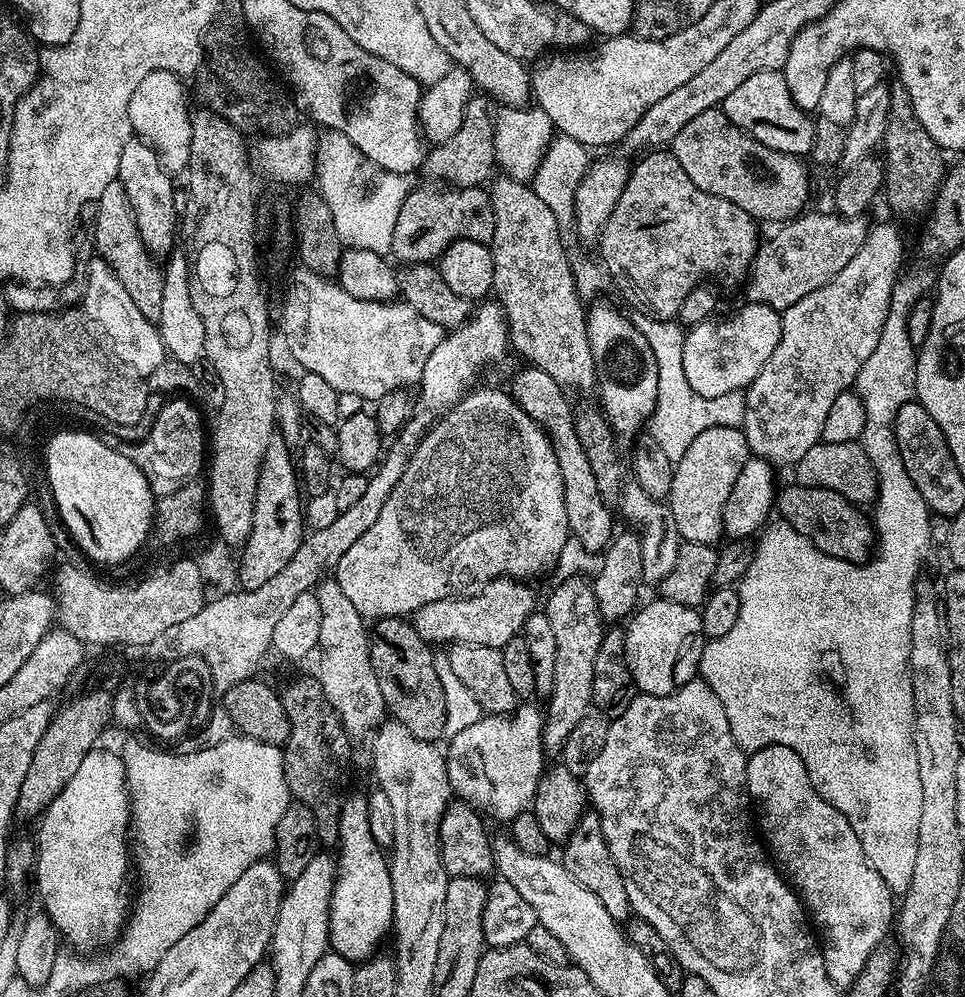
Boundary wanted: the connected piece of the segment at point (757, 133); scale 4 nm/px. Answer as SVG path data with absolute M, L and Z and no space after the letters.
M783 71L750 74L750 78L742 82L742 86L737 86L724 99L722 111L734 126L738 126L746 134L762 142L762 146L770 146L770 150L778 150L801 158L811 153L813 117L803 112L794 102L786 86Z

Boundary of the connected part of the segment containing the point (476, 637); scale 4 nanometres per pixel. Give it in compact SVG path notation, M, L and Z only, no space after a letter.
M500 576L497 580L489 580L475 594L460 594L455 598L422 606L411 617L410 623L416 633L433 646L477 644L504 648L510 638L523 633L526 618L538 608L535 594L524 584L527 583L516 578Z

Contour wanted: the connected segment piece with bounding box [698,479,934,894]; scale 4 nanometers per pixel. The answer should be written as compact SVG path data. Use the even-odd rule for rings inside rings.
M905 479L904 512L880 512L874 516L876 530L876 547L874 558L863 563L853 564L850 560L839 560L827 556L818 546L814 546L798 530L783 522L772 522L759 533L755 541L756 556L750 562L750 570L740 579L740 609L738 622L722 638L708 640L704 645L704 653L700 659L699 679L704 680L718 694L718 702L722 702L722 710L726 710L726 722L730 722L730 734L734 734L734 742L746 754L762 750L771 744L790 746L798 758L806 766L806 774L810 774L810 782L814 790L834 810L838 810L850 822L854 834L858 834L858 842L862 842L864 856L868 864L886 882L893 894L908 891L914 862L918 854L918 822L922 818L922 786L918 779L918 754L914 746L916 737L916 715L914 714L914 690L912 689L912 670L910 668L910 634L914 618L914 602L918 591L916 579L920 576L920 567L928 556L928 547L932 544L933 513L924 507L922 497L916 495L914 482Z

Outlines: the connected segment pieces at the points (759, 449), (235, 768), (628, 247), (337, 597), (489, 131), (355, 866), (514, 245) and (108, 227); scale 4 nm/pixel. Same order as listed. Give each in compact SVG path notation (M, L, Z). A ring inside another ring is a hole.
M873 223L868 229L866 242L862 242L858 254L854 254L854 258L850 258L850 262L846 262L846 266L842 266L842 270L838 270L838 274L834 274L834 278L830 278L830 282L826 282L826 286L818 286L818 290L810 290L810 294L806 294L806 298L801 298L799 302L794 302L794 306L783 309L780 318L782 338L778 338L778 346L774 346L774 354L770 354L766 366L762 366L762 370L758 370L758 378L754 378L754 382L749 384L744 392L746 418L742 427L746 434L748 451L755 459L764 460L773 466L779 466L779 464L795 466L805 456L806 450L810 450L810 446L821 443L822 426L826 422L826 414L830 414L830 406L833 404L834 398L845 395L855 385L858 370L862 370L862 362L866 362L866 358L870 358L874 346L878 346L878 338L882 338L882 326L886 322L886 314L890 310L890 294L902 272L900 259L904 256L903 238L898 225Z
M233 734L227 740L218 742L218 746L210 748L200 748L197 752L181 752L173 750L173 752L163 752L160 748L151 748L148 744L139 744L138 741L132 740L125 746L122 751L122 759L124 762L124 777L128 783L128 799L130 801L130 856L134 861L134 872L140 875L140 893L135 893L134 907L131 909L130 915L126 920L126 927L122 932L122 944L128 949L128 972L136 972L140 977L153 972L158 966L158 962L162 962L162 954L166 954L166 950L170 950L170 946L174 946L174 942L178 942L178 938L182 938L182 934L186 934L190 930L194 930L194 926L198 926L198 922L202 922L202 918L206 918L206 914L210 914L210 910L218 902L218 898L222 898L222 894L226 894L226 890L230 890L230 886L234 886L234 882L238 882L238 878L242 878L242 873L250 870L250 866L254 866L254 862L265 859L276 847L276 827L282 818L282 814L288 808L290 803L290 793L286 786L286 778L284 777L284 753L275 744L267 744L266 742L258 742L249 736L241 736ZM190 824L196 824L196 838L198 842L192 844L192 848L182 848L182 838L188 832Z
M652 150L639 158L636 168L634 164L628 173L618 204L601 228L599 259L607 275L616 279L617 286L628 295L630 303L637 304L637 309L658 320L671 320L679 317L682 298L705 283L709 279L707 276L743 281L762 243L762 236L756 233L757 221L746 214L746 210L734 206L734 202L726 202L726 198L698 190L698 186L690 182L686 170L678 166L678 158L674 158L671 151Z
M324 578L314 591L318 606L322 609L322 623L318 629L318 657L315 679L319 680L330 706L340 715L349 737L367 737L385 719L386 709L382 690L378 690L378 678L374 678L374 666L370 666L369 629L364 629L365 617L354 610L350 598L335 578Z
M473 95L472 101L464 111L462 126L446 142L435 145L425 155L422 172L429 176L429 181L443 182L454 188L478 188L484 179L497 167L494 148L493 117L488 110L490 100L487 95Z
M363 791L343 797L338 830L340 842L334 856L336 881L330 898L328 943L331 951L337 952L349 962L363 962L377 955L379 948L376 947L383 942L384 935L392 932L394 914L389 861L380 845L374 842L374 834L370 834L368 798Z
M501 179L490 188L494 210L494 238L490 245L494 262L492 292L495 303L500 305L508 319L511 347L517 348L528 359L525 361L531 367L546 370L546 374L550 374L550 378L554 378L554 382L558 382L561 388L591 393L596 387L596 367L586 334L586 304L576 292L573 263L564 253L564 240L560 237L562 227L550 207L538 198L533 187L520 180Z
M119 180L110 182L106 190L94 201L96 217L92 220L92 240L96 243L95 255L118 274L118 280L126 291L134 306L156 322L161 313L163 276L161 265L157 257L146 250L142 242L142 234L138 234L138 226L134 222L134 214L130 210L130 202L126 198L126 190L122 190ZM158 264L158 265L156 265Z

